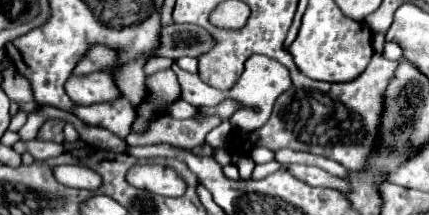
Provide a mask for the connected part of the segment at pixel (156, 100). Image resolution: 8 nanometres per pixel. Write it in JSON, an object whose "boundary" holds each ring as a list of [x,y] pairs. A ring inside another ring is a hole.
{"boundary":[[[160,71],[152,77],[146,77],[146,85],[148,97],[136,107],[136,121],[132,125],[132,131],[142,131],[148,121],[160,113],[166,113],[166,107],[180,97],[180,85],[172,71]]]}

